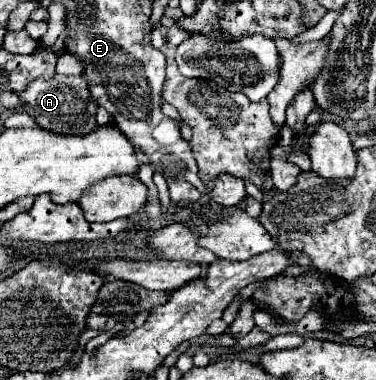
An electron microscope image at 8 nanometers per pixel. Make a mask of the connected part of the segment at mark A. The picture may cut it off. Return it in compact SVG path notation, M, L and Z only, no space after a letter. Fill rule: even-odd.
M55 74L49 82L35 80L21 96L23 104L29 106L27 114L31 114L39 126L51 130L51 132L63 132L63 134L87 134L91 128L95 128L95 112L97 106L91 100L87 92L87 80L83 76L71 78L71 76L59 76Z

